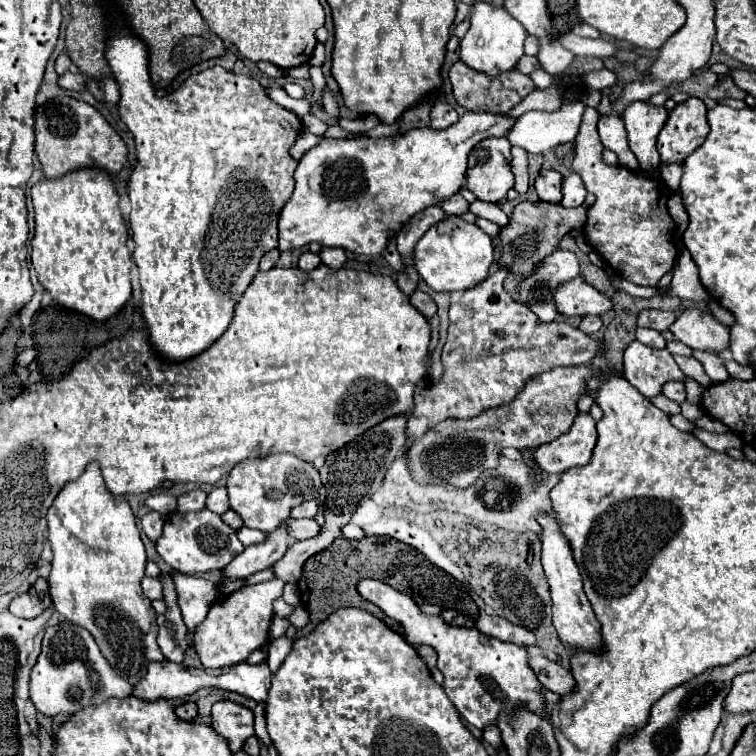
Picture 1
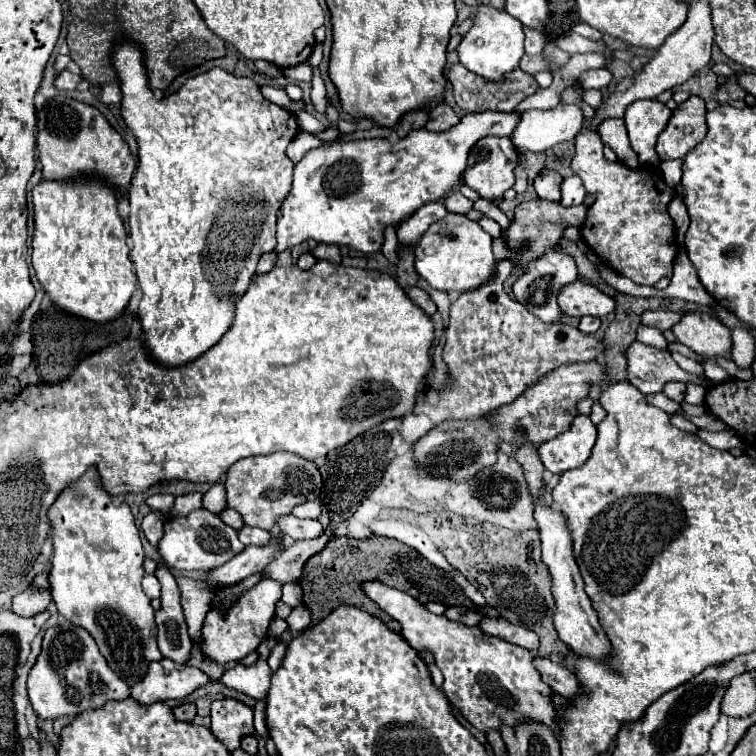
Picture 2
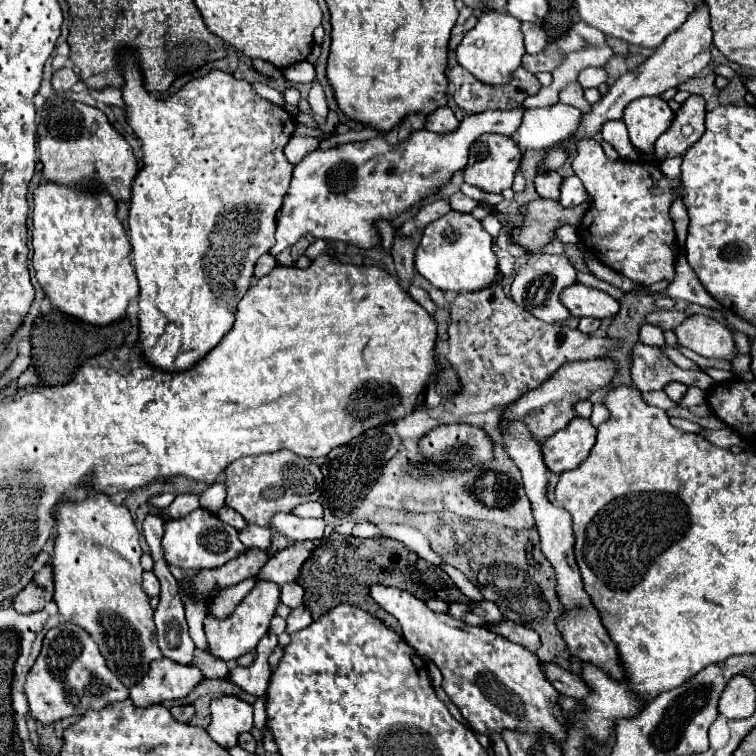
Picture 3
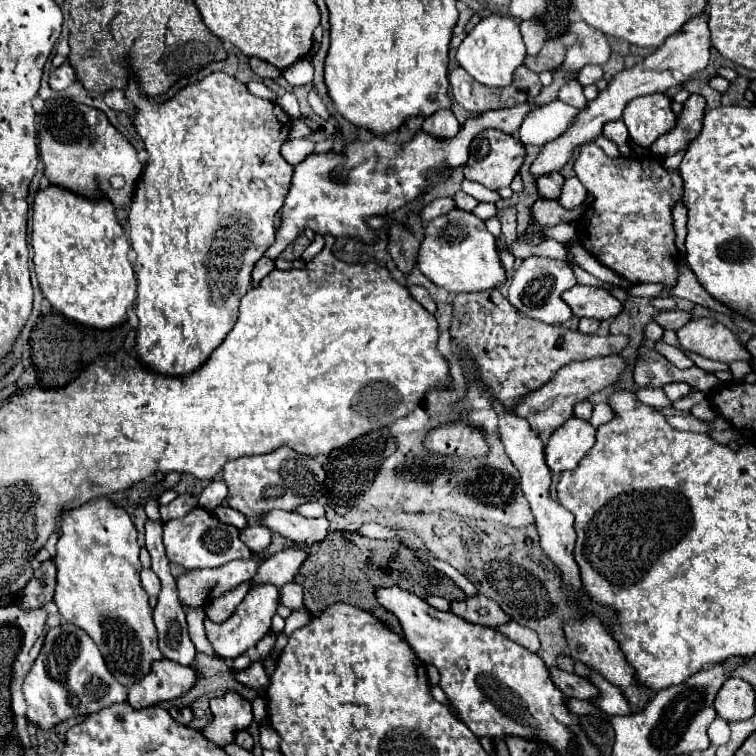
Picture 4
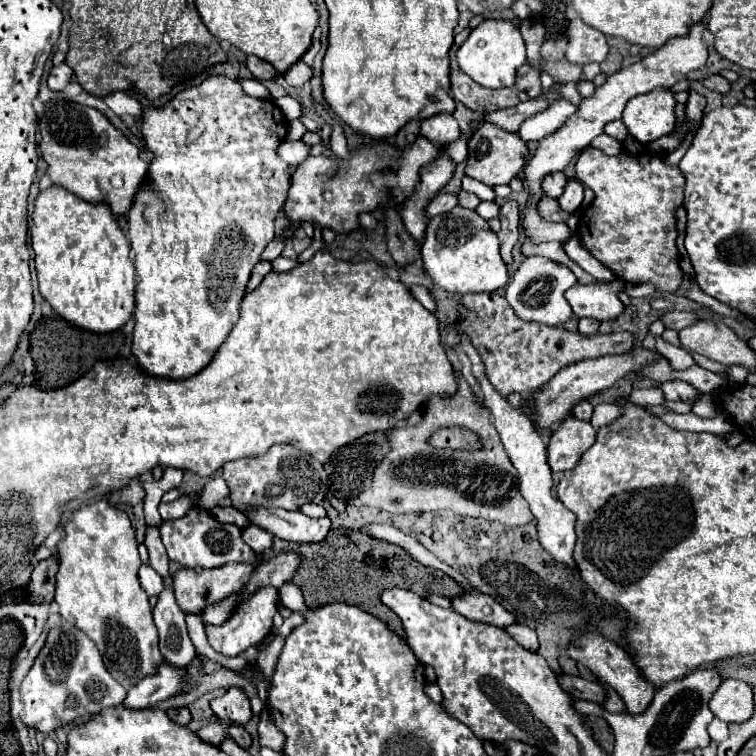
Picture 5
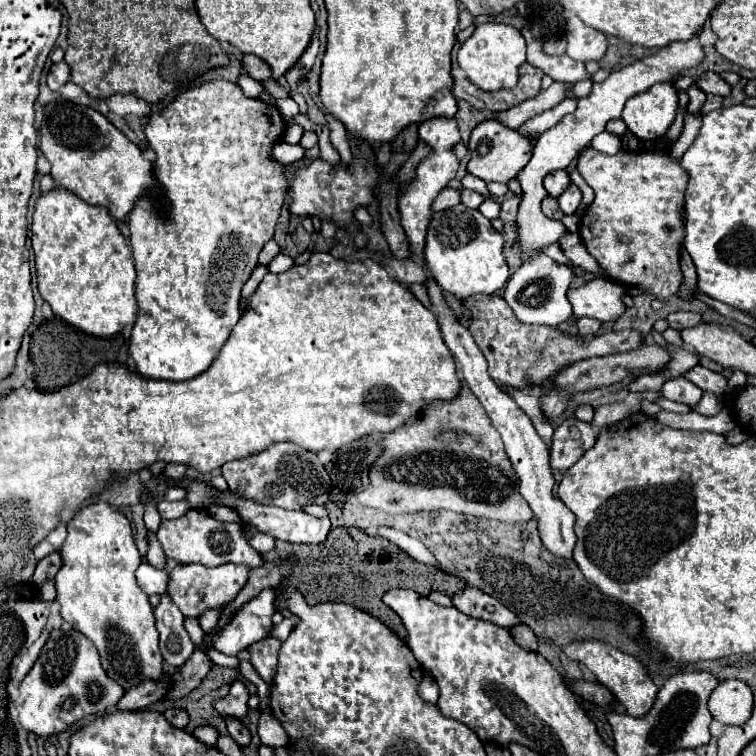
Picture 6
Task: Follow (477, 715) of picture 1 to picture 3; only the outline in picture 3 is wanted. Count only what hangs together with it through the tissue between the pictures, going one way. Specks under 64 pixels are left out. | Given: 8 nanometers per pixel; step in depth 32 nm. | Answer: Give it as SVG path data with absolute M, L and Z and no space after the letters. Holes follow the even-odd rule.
M372 584L370 596L400 622L406 642L418 656L430 658L440 668L444 692L474 732L492 734L504 728L522 732L542 730L558 744L566 738L566 718L556 704L558 692L544 678L536 654L482 626L468 626L452 616L436 614L422 600L398 588Z

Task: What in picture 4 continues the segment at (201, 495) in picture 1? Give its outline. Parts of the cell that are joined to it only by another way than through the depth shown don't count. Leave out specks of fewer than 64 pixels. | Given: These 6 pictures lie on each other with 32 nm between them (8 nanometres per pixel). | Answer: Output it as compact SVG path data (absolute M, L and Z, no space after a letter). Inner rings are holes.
M180 494L174 502L170 502L168 506L160 508L160 516L162 520L172 520L172 518L182 518L186 516L190 510L194 510L198 506L198 498L192 494Z

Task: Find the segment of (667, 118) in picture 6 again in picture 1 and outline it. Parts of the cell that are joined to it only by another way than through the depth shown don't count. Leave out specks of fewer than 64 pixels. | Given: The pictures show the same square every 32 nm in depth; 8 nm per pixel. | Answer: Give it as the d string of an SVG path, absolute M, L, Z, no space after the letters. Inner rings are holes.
M632 102L622 120L628 132L628 144L640 162L642 170L656 170L660 166L660 156L656 152L656 136L666 122L668 110L664 106L656 108L646 102Z

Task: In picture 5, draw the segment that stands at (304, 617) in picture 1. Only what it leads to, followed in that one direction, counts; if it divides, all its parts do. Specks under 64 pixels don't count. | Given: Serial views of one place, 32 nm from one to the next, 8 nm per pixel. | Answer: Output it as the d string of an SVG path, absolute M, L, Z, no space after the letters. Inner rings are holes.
M294 612L292 616L288 616L286 620L284 620L284 624L282 624L282 628L280 630L274 630L274 634L282 634L282 636L288 636L294 628L298 628L300 624L304 624L304 616L302 614L298 614L298 612Z

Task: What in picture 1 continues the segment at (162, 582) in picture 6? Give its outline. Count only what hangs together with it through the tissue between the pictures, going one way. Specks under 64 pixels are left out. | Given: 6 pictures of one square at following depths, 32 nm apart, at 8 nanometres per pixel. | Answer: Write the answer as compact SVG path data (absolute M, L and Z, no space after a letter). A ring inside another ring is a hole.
M144 576L142 578L142 590L144 590L146 598L150 598L150 600L162 600L162 584L156 578Z

